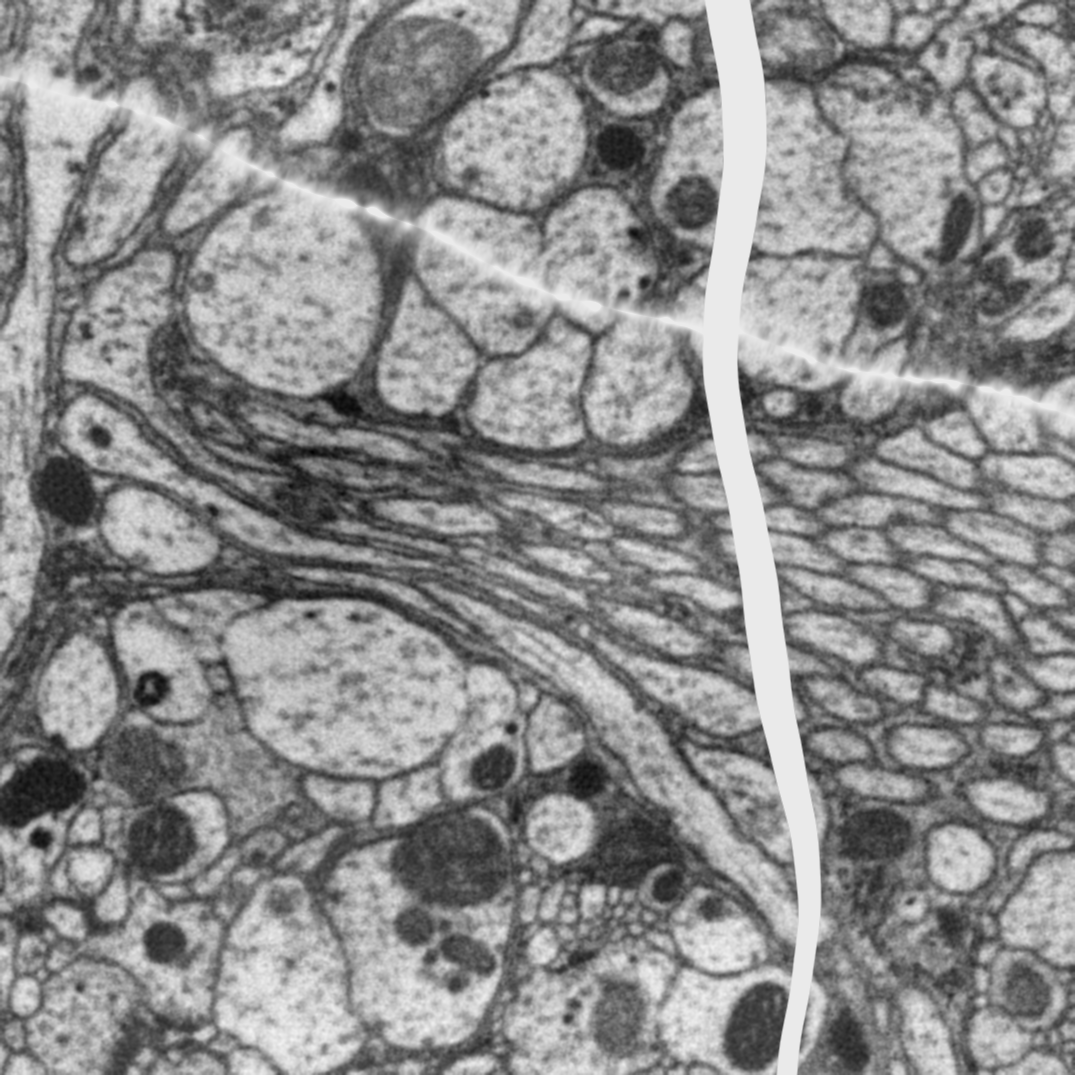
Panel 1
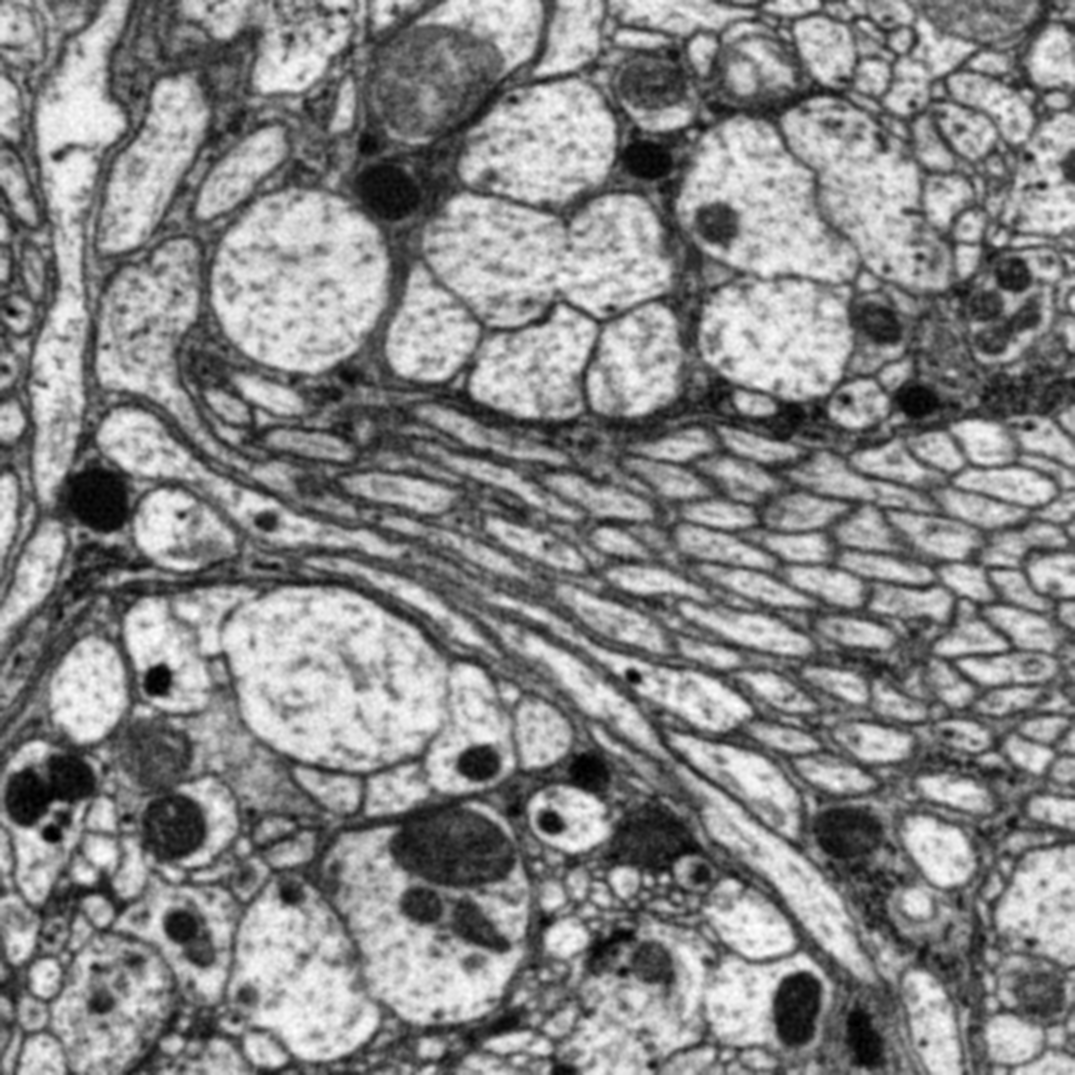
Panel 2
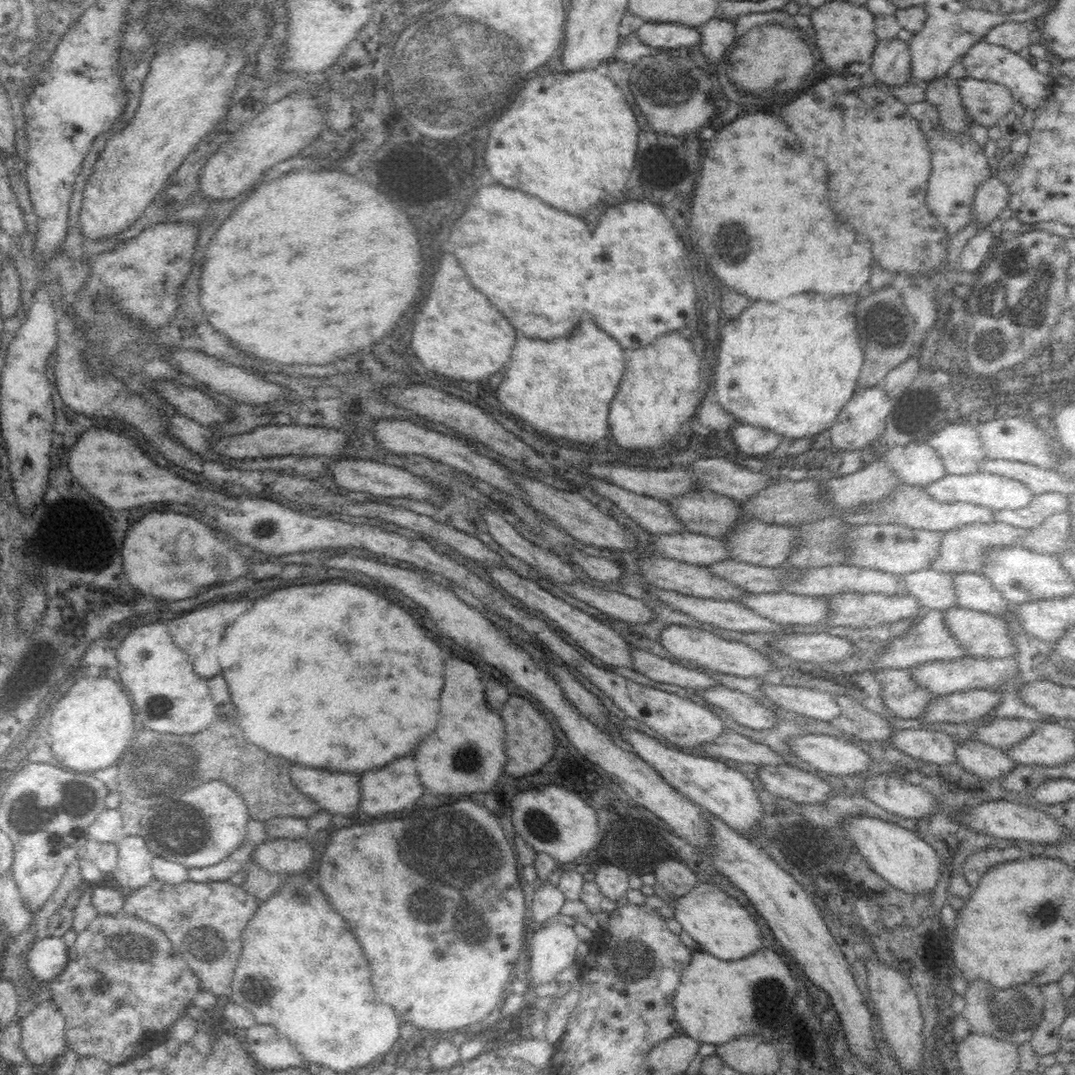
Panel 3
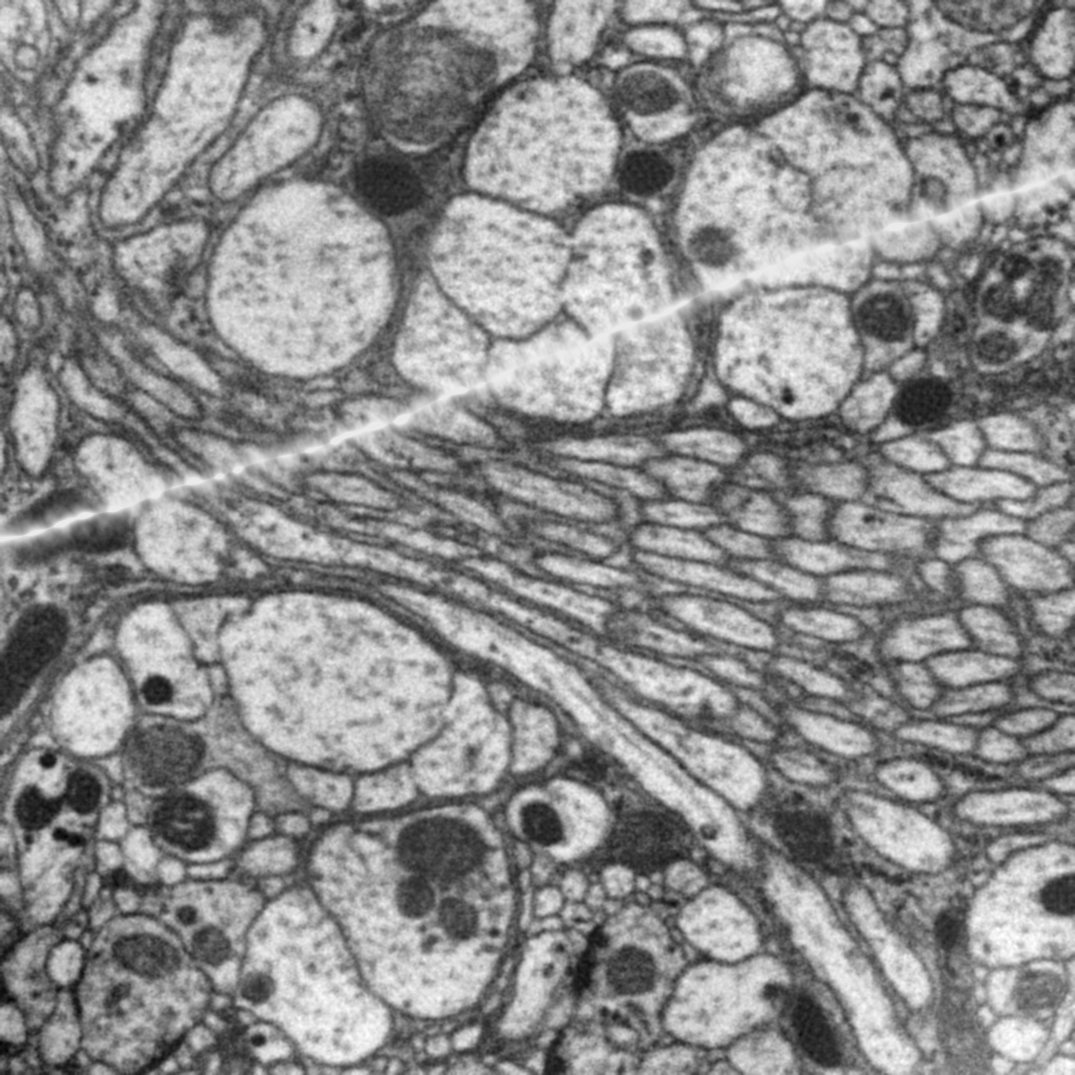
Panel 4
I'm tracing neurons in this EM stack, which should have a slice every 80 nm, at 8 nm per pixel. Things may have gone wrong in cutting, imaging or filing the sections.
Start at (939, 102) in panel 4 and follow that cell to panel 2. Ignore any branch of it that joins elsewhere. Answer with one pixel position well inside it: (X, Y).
(933, 154)

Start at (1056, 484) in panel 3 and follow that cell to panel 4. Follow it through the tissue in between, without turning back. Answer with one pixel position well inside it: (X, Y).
(1031, 466)

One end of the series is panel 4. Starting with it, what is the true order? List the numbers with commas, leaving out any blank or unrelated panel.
4, 3, 2, 1

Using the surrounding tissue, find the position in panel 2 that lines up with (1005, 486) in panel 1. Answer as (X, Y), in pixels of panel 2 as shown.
(989, 497)

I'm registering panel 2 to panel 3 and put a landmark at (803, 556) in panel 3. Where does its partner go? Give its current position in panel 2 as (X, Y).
(814, 528)

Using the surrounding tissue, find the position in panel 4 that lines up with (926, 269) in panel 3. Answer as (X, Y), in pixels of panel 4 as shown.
(928, 270)

